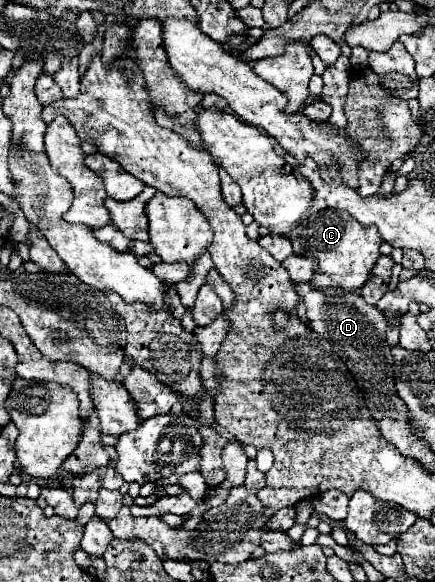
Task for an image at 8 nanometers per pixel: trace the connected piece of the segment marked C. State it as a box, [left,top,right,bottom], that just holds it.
[291,209,381,291]

